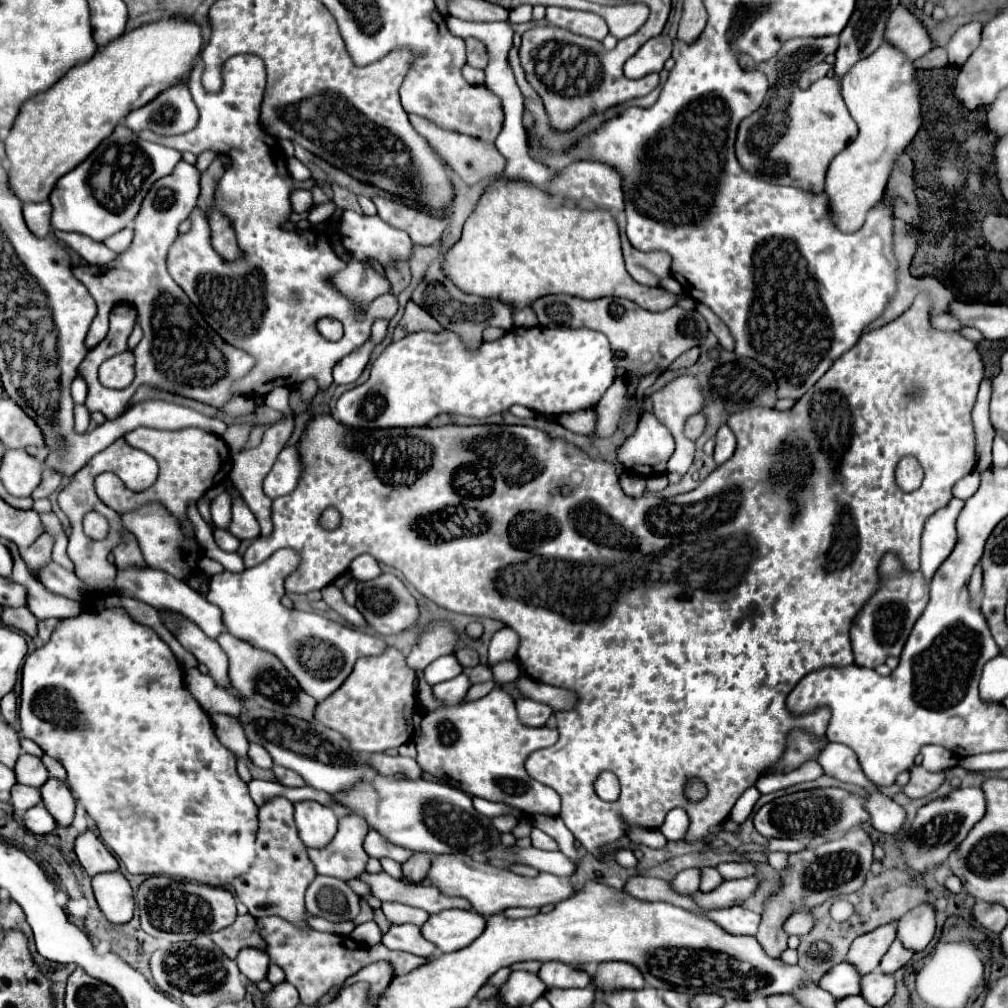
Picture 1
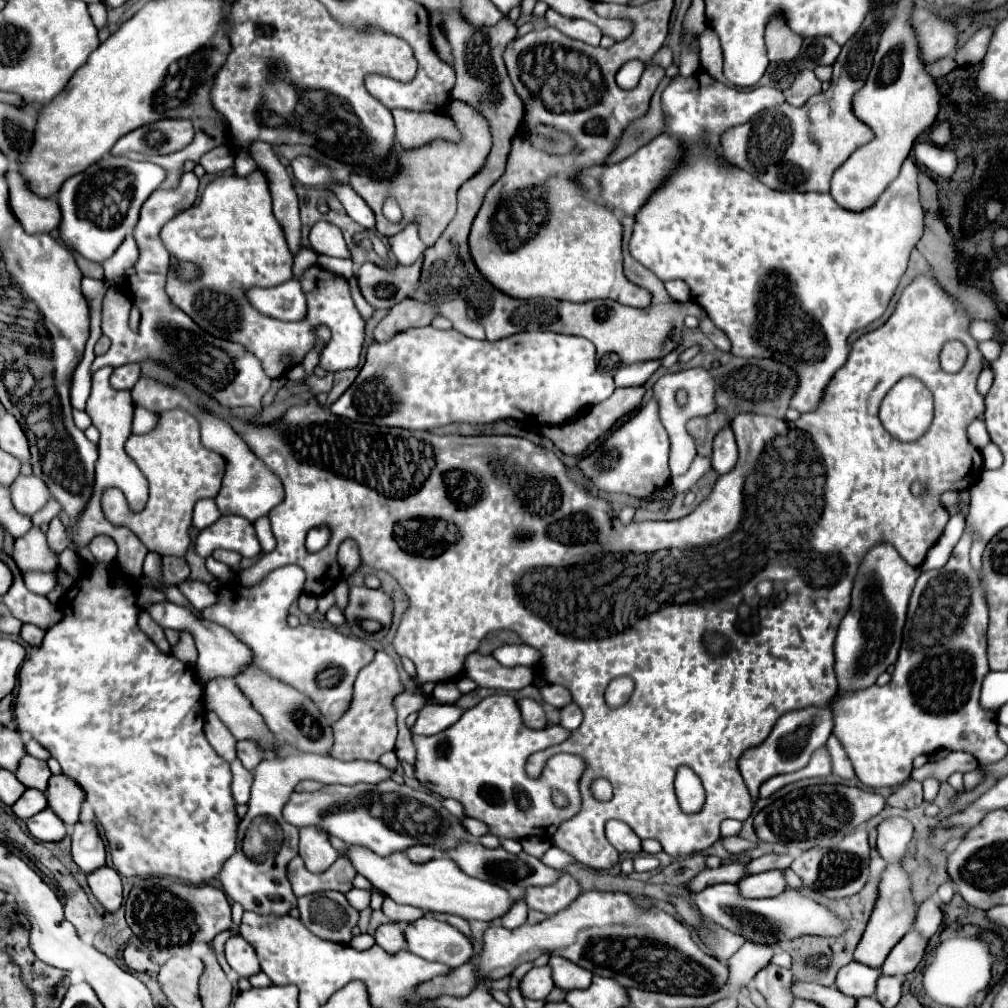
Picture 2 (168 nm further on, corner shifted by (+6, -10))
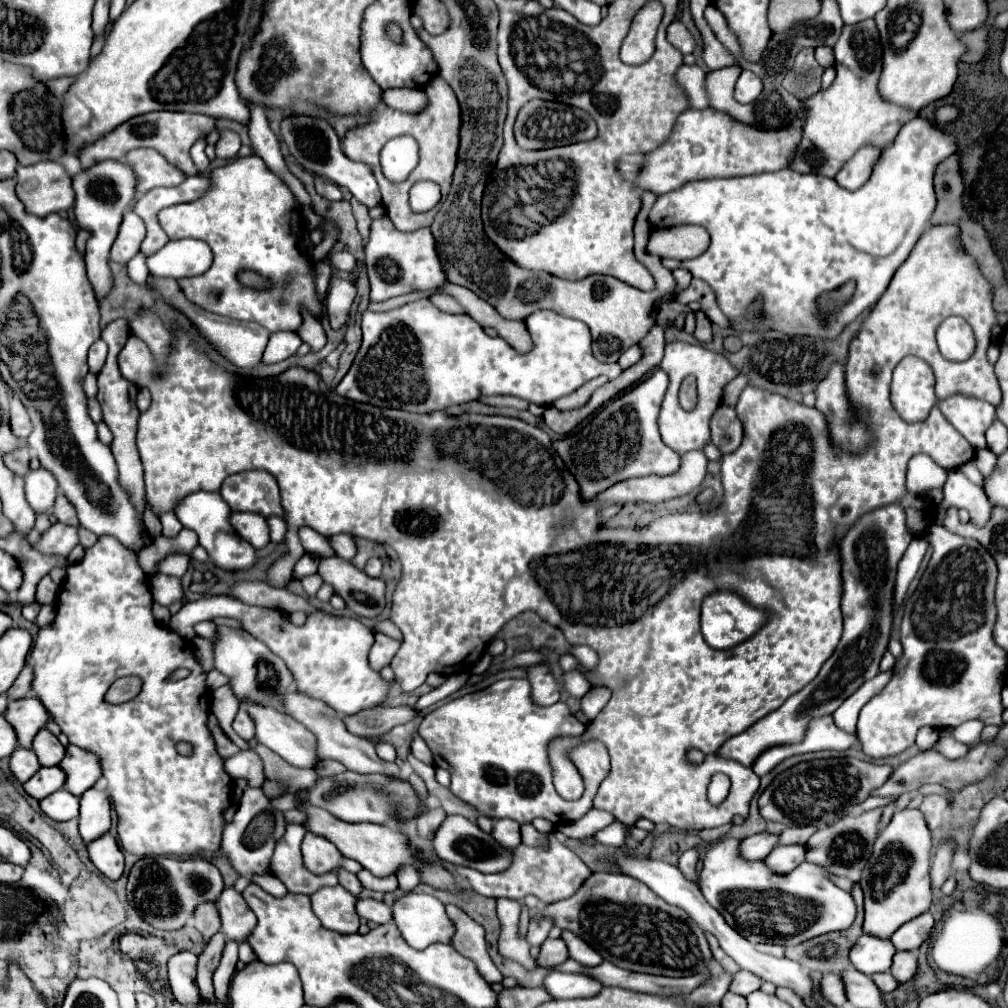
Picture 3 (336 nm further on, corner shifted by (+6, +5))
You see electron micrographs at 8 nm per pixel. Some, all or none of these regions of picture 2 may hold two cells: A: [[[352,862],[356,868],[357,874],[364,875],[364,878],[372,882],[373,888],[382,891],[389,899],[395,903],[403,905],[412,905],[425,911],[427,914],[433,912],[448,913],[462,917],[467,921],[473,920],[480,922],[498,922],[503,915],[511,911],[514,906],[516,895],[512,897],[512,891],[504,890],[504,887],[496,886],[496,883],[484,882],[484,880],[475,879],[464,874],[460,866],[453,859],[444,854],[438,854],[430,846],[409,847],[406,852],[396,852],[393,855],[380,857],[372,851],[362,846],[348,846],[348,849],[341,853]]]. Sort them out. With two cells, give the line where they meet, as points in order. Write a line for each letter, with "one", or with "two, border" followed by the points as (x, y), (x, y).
A: two, border (405, 852), (413, 862), (417, 863), (430, 860), (438, 854)

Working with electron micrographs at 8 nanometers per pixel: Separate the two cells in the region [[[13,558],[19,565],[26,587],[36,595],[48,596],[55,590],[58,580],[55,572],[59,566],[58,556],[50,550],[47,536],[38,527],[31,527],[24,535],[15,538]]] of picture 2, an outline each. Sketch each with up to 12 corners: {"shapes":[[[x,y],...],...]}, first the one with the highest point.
{"shapes":[[[31,527],[15,538],[13,558],[23,571],[55,574],[58,556]],[[23,571],[29,591],[48,596],[58,584],[55,574]]]}

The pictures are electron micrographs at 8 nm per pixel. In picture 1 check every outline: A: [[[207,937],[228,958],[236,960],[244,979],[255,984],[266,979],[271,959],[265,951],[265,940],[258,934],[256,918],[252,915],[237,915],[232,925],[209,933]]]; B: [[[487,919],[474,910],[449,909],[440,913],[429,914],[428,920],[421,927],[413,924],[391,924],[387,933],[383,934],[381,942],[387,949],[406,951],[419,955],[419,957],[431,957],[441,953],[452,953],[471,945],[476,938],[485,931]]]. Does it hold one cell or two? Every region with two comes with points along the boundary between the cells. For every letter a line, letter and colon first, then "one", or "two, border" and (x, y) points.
A: two, border (264, 950), (256, 947), (243, 947), (237, 953), (235, 959)
B: two, border (421, 927), (421, 934), (435, 946), (437, 954)

